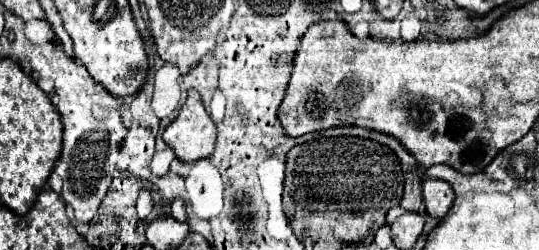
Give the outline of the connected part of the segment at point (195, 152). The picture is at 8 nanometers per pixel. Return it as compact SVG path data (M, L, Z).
M188 90L188 98L176 120L164 130L164 142L176 152L178 160L196 162L214 152L216 136L216 124L204 110L200 94L196 90Z

